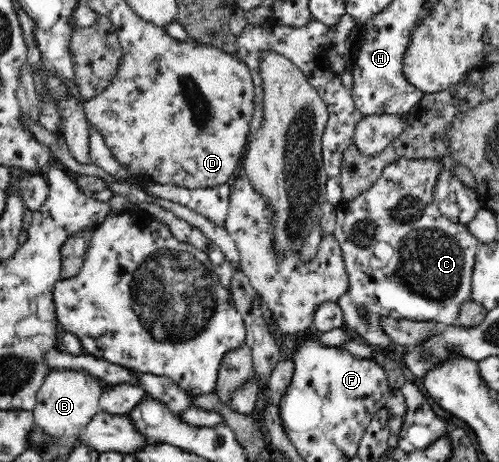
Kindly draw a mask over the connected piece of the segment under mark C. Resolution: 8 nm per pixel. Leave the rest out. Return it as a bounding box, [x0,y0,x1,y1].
[334,158,480,348]

